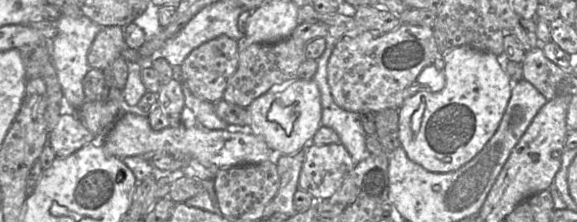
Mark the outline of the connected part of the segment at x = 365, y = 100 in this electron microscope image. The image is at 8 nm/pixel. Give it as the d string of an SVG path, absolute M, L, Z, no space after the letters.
M401 22L400 25L393 31L383 34L373 34L369 31L363 32L352 32L351 34L346 34L341 39L335 41L334 49L331 53L328 68L327 68L327 75L328 75L328 84L331 90L331 94L333 97L334 102L342 109L346 111L356 112L358 114L361 113L377 113L385 109L396 109L399 110L403 105L404 101L420 91L420 85L418 83L418 77L420 73L428 66L434 65L439 70L444 70L444 60L443 55L440 53L435 38L433 34L433 27L430 26L422 26L417 24L409 24Z

